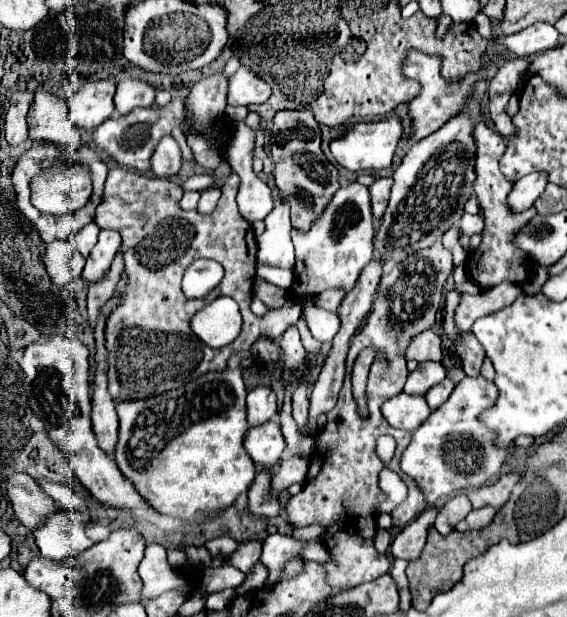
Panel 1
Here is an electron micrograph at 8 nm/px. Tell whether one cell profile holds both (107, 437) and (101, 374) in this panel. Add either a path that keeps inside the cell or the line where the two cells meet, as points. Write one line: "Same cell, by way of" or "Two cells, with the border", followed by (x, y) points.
Same cell, by way of (109, 420)

